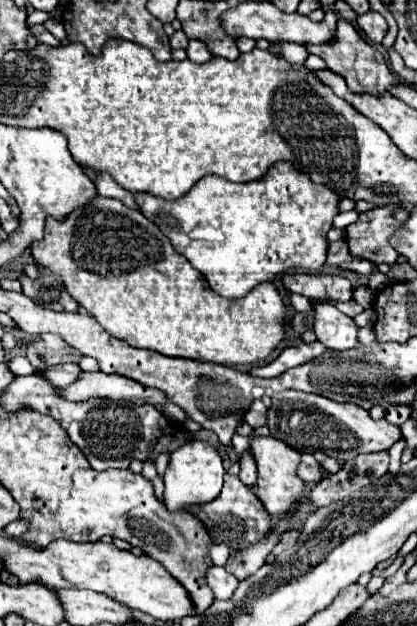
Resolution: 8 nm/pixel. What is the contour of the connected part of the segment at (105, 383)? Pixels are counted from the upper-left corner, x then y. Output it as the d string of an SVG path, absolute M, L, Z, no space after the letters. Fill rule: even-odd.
M84 371L80 379L72 383L72 387L56 389L68 401L84 401L92 397L114 399L114 401L130 401L130 403L152 403L164 405L168 402L166 396L158 389L142 387L140 383L120 375L106 375L102 371Z

